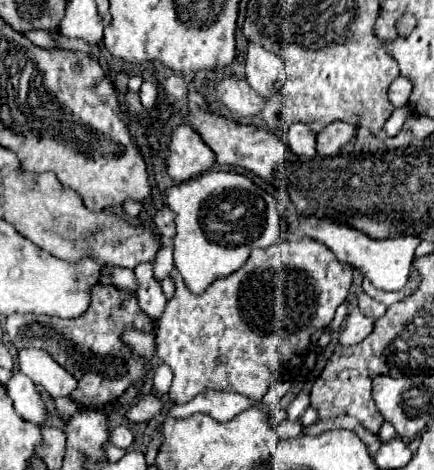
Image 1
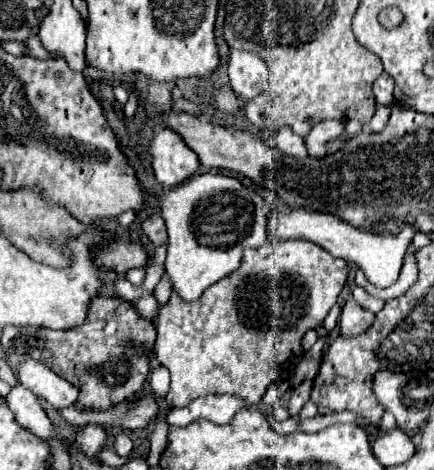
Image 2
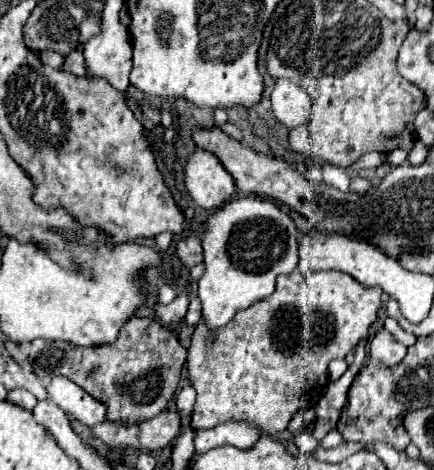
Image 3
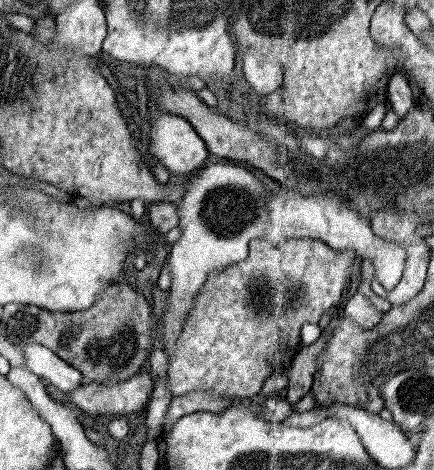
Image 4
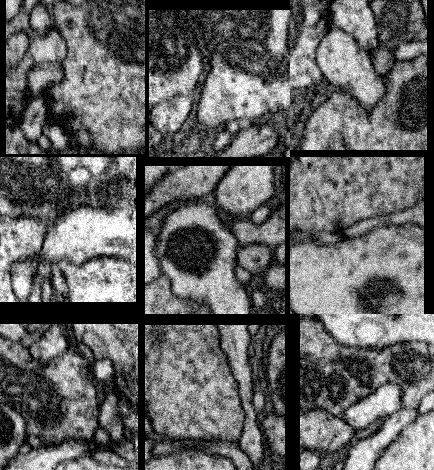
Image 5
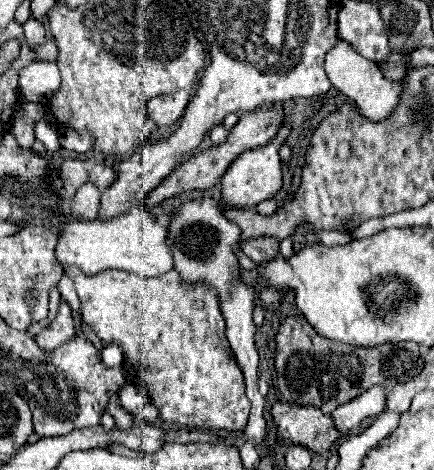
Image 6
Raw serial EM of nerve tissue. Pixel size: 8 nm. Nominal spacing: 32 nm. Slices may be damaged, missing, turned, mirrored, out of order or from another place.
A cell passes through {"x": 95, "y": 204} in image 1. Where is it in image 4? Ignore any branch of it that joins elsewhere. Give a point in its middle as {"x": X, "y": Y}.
{"x": 64, "y": 127}

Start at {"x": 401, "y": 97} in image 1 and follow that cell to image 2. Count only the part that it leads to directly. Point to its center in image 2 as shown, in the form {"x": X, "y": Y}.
{"x": 384, "y": 86}

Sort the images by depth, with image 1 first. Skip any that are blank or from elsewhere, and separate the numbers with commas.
1, 2, 3, 4, 5, 6

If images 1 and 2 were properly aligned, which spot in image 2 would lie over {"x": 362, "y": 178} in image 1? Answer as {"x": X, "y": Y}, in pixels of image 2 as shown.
{"x": 350, "y": 174}

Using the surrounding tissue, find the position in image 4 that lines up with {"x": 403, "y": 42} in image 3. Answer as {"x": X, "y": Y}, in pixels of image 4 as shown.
{"x": 377, "y": 8}

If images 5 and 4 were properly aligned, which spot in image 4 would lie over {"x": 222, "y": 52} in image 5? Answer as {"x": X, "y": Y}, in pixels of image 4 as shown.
{"x": 213, "y": 12}

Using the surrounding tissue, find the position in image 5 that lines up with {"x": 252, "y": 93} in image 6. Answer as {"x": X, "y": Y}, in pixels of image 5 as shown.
{"x": 256, "y": 102}

